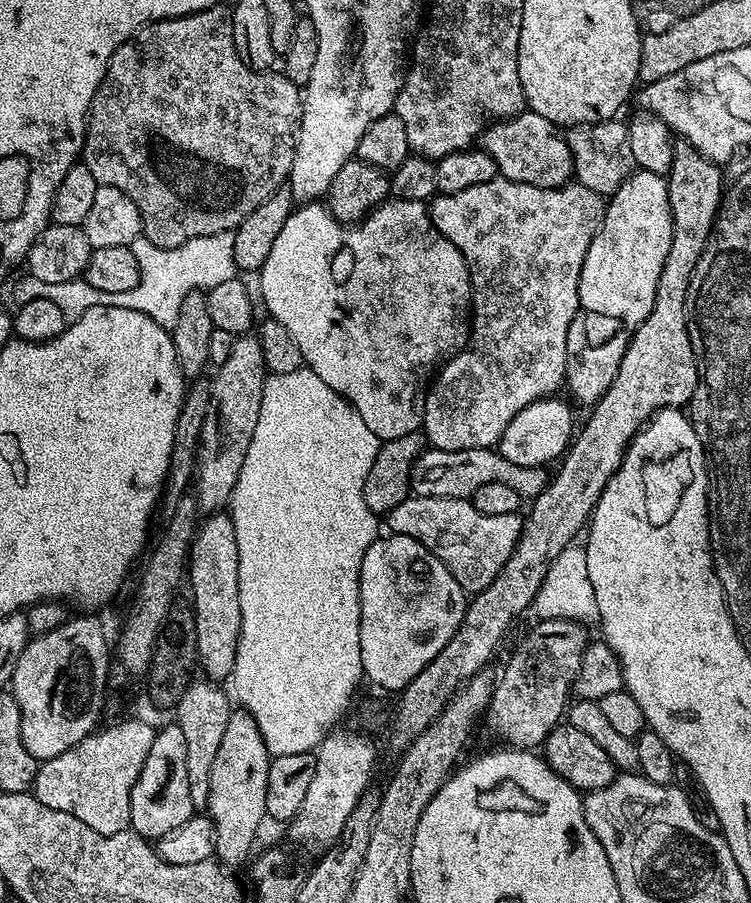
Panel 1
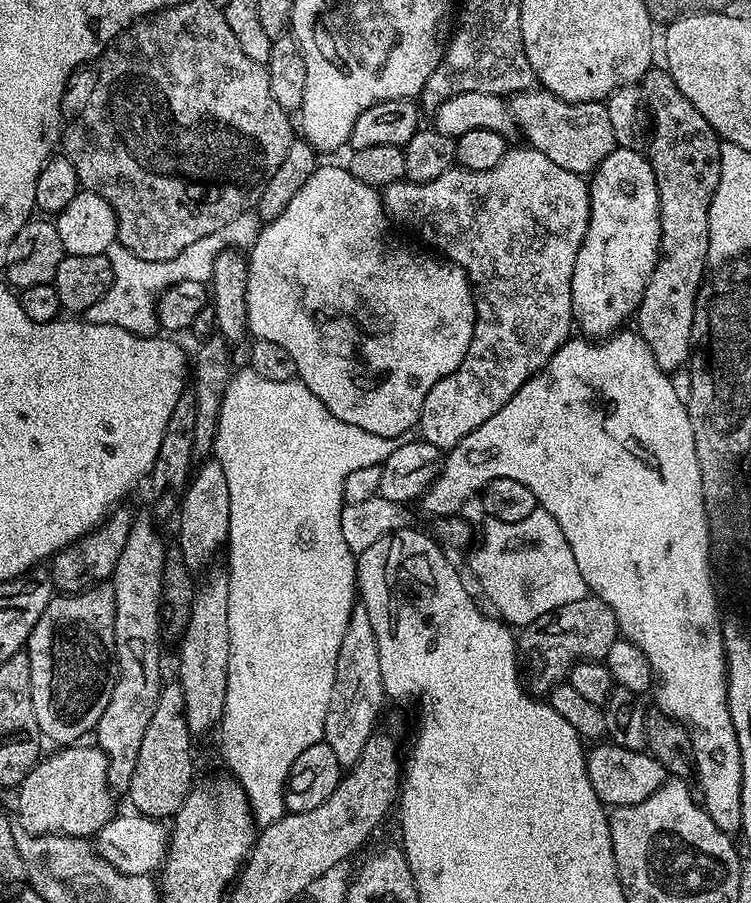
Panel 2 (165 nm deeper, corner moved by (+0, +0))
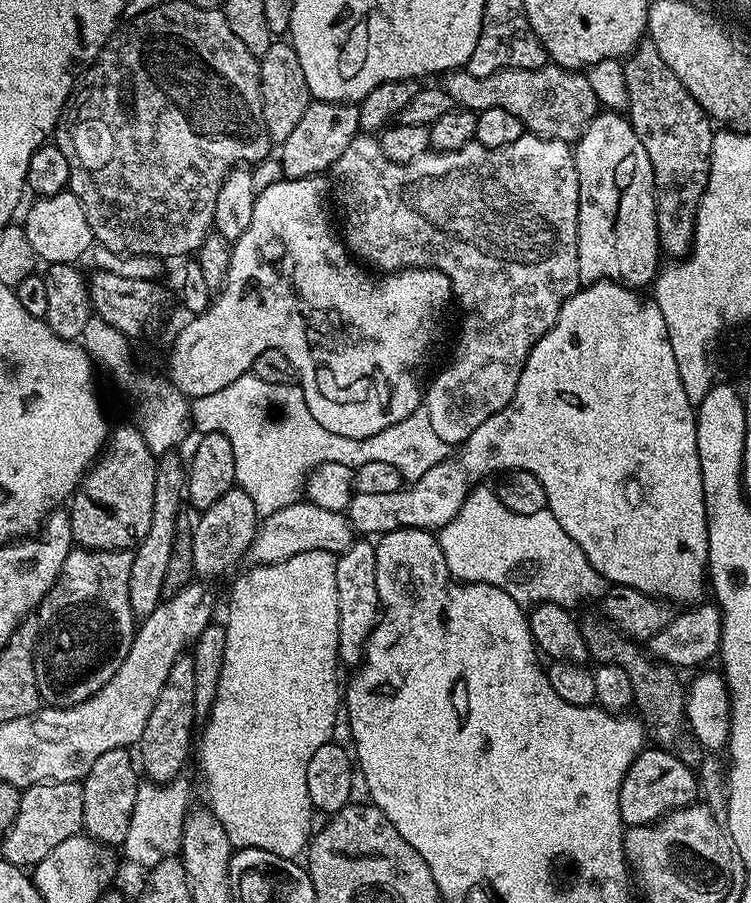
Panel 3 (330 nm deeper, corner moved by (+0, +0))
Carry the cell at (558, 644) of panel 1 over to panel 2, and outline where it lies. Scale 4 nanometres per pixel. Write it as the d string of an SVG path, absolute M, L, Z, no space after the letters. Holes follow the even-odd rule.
M589 594L578 602L566 602L542 618L534 618L519 633L518 659L526 673L526 684L533 693L547 694L557 684L565 683L568 671L582 660L607 661L610 646L620 636L618 618L602 598Z

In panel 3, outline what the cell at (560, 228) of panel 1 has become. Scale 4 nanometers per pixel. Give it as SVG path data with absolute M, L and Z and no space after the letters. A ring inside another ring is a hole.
M361 134L354 138L354 142L350 142L348 149L342 153L342 158L338 158L338 162L332 165L330 176L334 181L334 204L336 196L336 204L344 215L342 239L357 261L384 274L398 272L401 268L436 268L446 274L446 278L450 278L452 295L458 304L460 300L460 308L464 311L464 321L460 324L460 345L456 348L460 357L453 364L446 365L433 378L429 388L427 385L422 396L422 407L426 414L430 414L430 423L434 425L438 438L442 438L442 442L449 446L459 446L466 438L470 438L470 434L474 434L474 430L478 430L478 426L482 426L482 422L486 422L486 418L498 414L498 410L502 410L510 402L510 398L514 398L518 390L518 378L530 350L536 345L538 338L542 338L552 329L564 303L582 287L578 270L578 170L573 145L561 140L547 140L541 136L526 134L518 138L518 142L510 142L510 146L487 148L473 142L462 146L462 150L429 150L422 154L422 158L414 158L414 162L403 164L390 162L390 158L382 154L380 141L375 135Z

